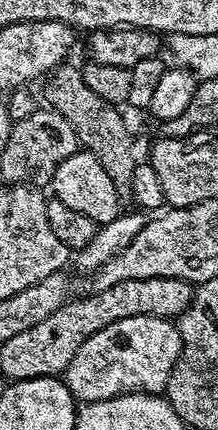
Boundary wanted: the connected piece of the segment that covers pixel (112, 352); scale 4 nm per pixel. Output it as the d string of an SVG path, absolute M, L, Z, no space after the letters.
M148 315L125 317L125 321L113 321L113 325L101 329L101 333L93 333L93 337L77 349L67 366L65 382L69 393L80 404L132 393L163 393L182 348L179 328L172 320Z

